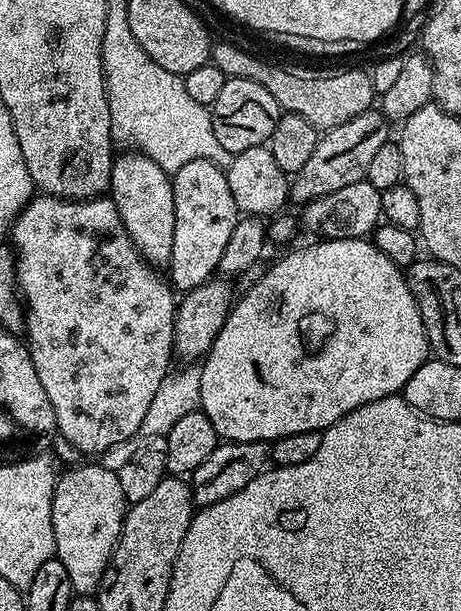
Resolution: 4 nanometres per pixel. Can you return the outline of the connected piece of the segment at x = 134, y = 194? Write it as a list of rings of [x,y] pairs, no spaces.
[[[124,150],[112,161],[110,198],[126,226],[126,234],[153,266],[167,266],[174,250],[174,190],[172,176],[162,170],[145,152]]]

